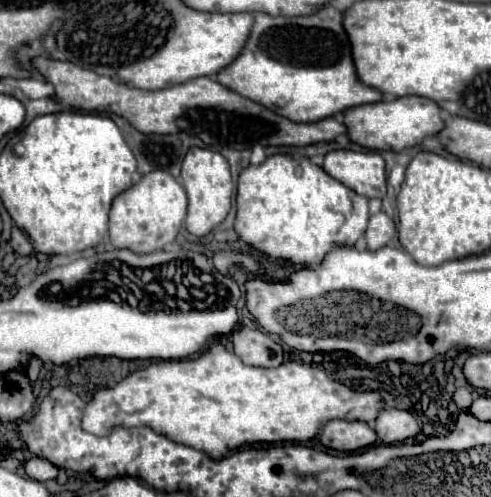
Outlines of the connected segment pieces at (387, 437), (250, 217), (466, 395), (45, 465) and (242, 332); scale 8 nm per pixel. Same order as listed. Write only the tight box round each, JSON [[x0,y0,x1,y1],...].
[[375,409,421,443],[235,155,369,267],[453,387,473,409],[25,457,57,481],[233,327,285,367]]

